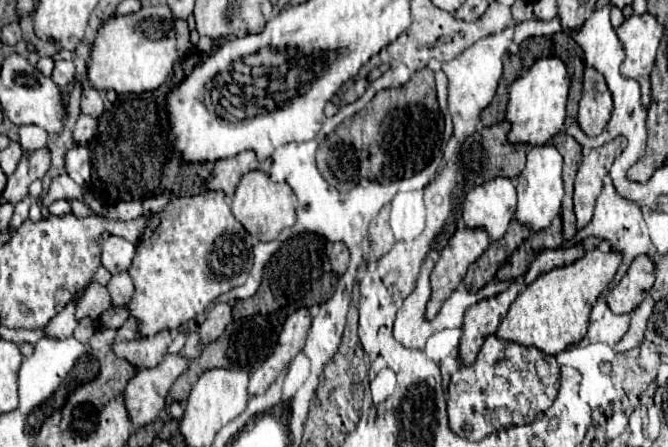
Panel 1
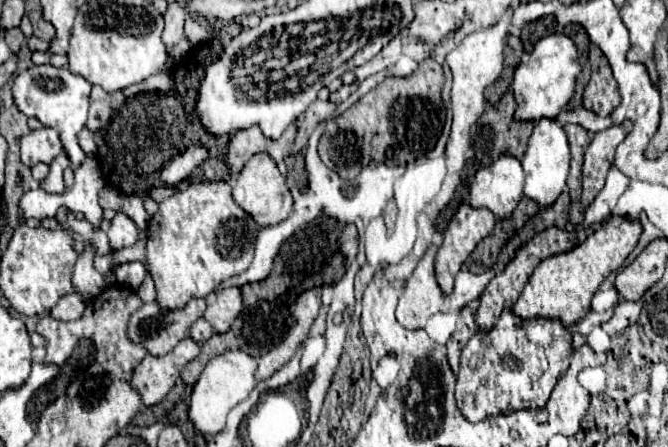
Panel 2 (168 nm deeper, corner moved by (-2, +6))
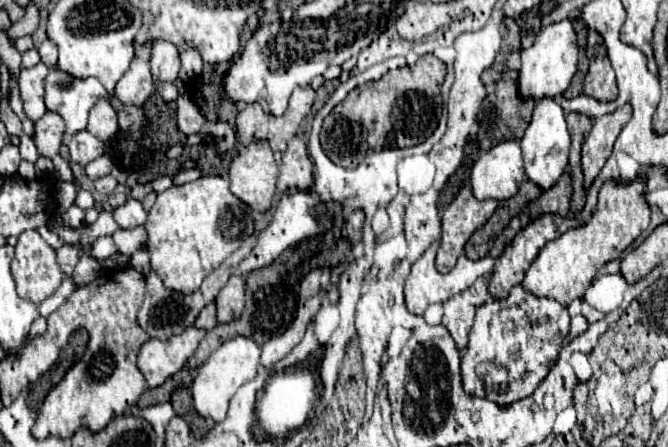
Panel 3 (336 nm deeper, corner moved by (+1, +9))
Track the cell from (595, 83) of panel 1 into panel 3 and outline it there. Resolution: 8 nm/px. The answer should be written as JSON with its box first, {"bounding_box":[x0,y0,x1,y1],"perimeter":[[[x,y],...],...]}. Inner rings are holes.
{"bounding_box":[584,30,618,102],"perimeter":[[[594,30],[588,32],[586,56],[590,58],[590,70],[584,80],[584,94],[590,98],[596,98],[600,102],[616,100],[616,96],[618,96],[616,76],[614,76],[608,56],[606,56],[604,40]]]}

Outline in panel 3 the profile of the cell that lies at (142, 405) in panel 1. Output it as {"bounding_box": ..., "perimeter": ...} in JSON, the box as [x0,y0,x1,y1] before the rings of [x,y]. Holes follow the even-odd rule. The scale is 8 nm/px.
{"bounding_box":[138,326,206,388],"perimeter":[[[190,326],[184,334],[162,342],[158,338],[150,338],[144,342],[138,354],[138,368],[146,378],[148,388],[162,386],[170,376],[182,370],[190,354],[198,348],[206,330],[196,330]]]}

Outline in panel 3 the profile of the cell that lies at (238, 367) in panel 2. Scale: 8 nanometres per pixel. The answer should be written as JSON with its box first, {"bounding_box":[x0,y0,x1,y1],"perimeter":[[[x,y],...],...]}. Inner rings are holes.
{"bounding_box":[192,338,269,422],"perimeter":[[[232,338],[228,342],[224,342],[224,346],[220,346],[200,368],[198,368],[198,376],[192,382],[192,398],[194,398],[194,408],[202,418],[210,418],[214,422],[222,422],[226,418],[226,410],[228,410],[228,400],[234,396],[234,392],[248,380],[252,380],[258,375],[269,375],[266,370],[258,367],[258,358],[262,356],[262,346],[256,342],[252,342],[250,338]]]}

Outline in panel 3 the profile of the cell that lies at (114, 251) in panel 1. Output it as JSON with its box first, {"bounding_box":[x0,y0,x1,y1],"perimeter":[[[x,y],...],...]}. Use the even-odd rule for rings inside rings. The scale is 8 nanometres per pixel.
{"bounding_box":[110,200,146,230],"perimeter":[[[128,200],[126,204],[112,208],[110,212],[112,212],[116,224],[124,230],[132,230],[146,222],[146,212],[142,208],[142,202],[138,202],[138,200]]]}

